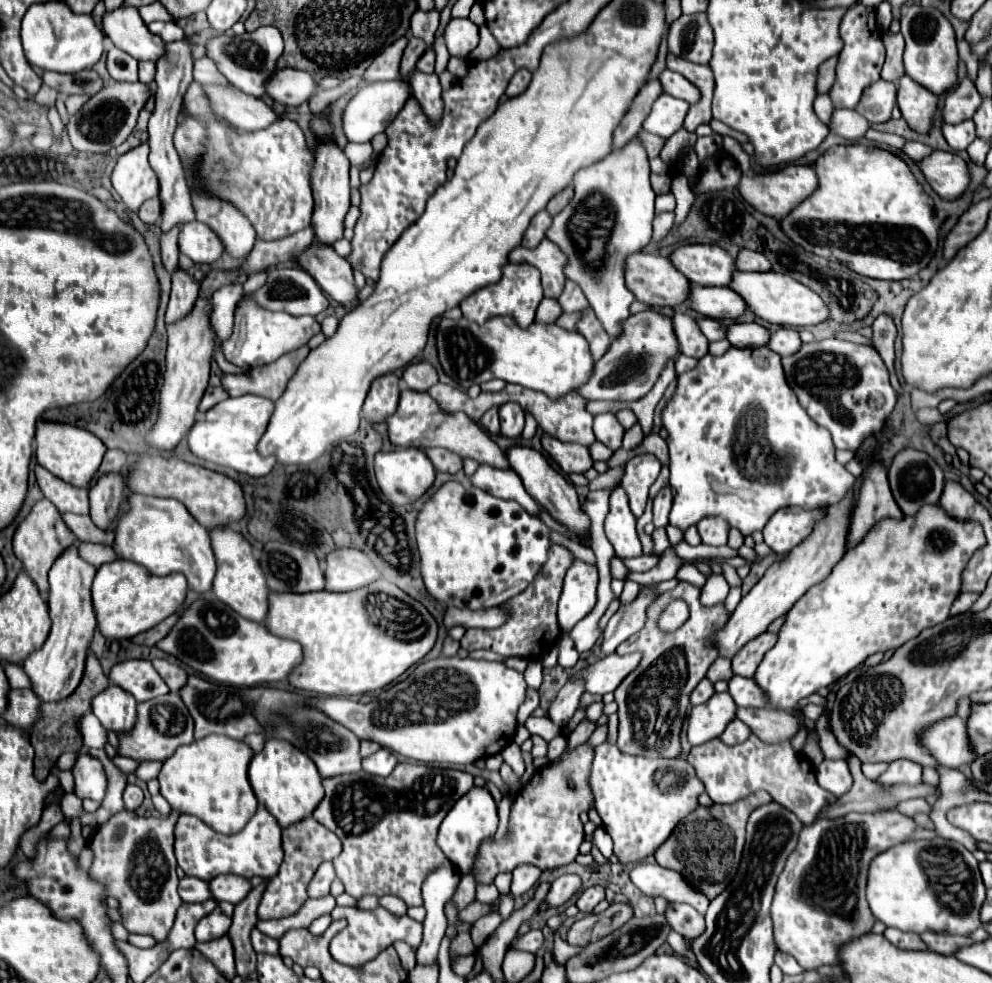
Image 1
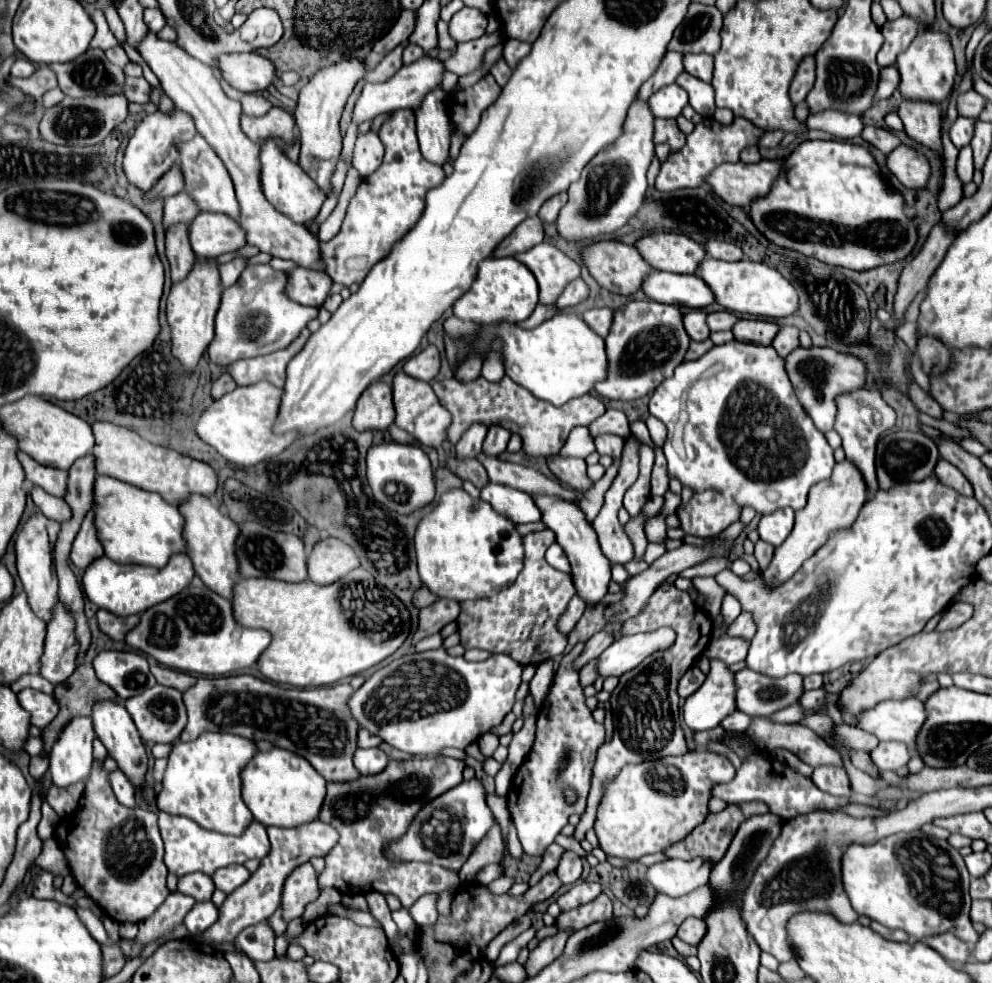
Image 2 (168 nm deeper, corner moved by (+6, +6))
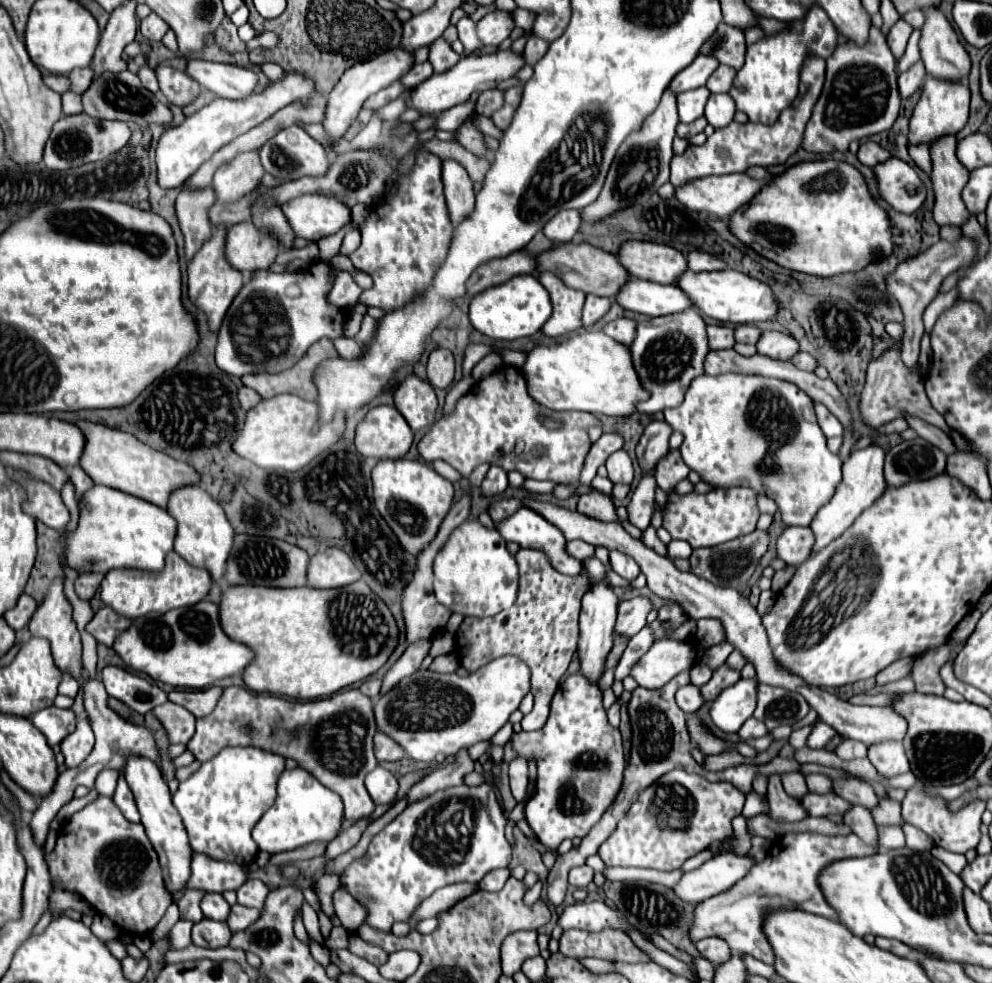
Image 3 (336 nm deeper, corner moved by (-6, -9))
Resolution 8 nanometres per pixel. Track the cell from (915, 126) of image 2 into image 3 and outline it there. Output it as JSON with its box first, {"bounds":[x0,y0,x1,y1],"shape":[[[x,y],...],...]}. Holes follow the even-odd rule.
{"bounds":[929,135,969,225],"shape":[[[943,135],[937,137],[929,143],[929,151],[931,151],[931,179],[933,179],[933,189],[935,189],[935,209],[933,209],[933,217],[939,225],[963,225],[963,221],[969,217],[967,207],[961,201],[961,189],[965,187],[967,179],[969,179],[969,171],[961,165],[961,161],[957,159],[957,139],[955,135]]]}

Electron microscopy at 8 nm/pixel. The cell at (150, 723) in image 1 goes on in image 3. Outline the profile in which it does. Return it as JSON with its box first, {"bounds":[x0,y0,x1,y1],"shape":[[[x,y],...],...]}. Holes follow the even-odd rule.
{"bounds":[153,701,195,743],"shape":[[[171,701],[153,709],[155,717],[161,721],[163,729],[167,731],[169,743],[189,743],[195,735],[195,717],[185,709]]]}

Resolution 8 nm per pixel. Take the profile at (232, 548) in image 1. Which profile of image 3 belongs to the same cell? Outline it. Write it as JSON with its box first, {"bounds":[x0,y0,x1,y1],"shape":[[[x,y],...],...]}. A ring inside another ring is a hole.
{"bounds":[167,487,235,581],"shape":[[[183,487],[183,491],[175,491],[175,495],[171,495],[171,507],[167,507],[167,511],[177,521],[175,551],[189,565],[207,569],[213,581],[223,579],[227,559],[235,541],[235,529],[231,527],[221,505],[203,487]]]}

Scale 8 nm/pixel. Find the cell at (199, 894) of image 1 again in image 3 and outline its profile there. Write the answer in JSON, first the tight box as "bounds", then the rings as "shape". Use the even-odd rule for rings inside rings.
{"bounds":[201,893,229,921],"shape":[[[205,893],[201,899],[201,911],[205,917],[215,919],[215,921],[225,921],[229,915],[229,903],[221,893]]]}

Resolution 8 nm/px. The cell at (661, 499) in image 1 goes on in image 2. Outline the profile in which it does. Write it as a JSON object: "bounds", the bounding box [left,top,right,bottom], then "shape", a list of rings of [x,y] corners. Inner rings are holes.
{"bounds":[651,450,669,496],"shape":[[[655,450],[655,466],[651,474],[651,494],[663,496],[669,490],[669,476],[667,476],[667,460],[663,456],[663,450]]]}

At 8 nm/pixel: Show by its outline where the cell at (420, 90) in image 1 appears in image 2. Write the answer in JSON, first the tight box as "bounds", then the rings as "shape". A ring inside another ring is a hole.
{"bounds":[415,88,451,164],"shape":[[[441,88],[425,96],[421,108],[415,110],[417,138],[421,154],[433,164],[447,164],[451,146],[451,120],[447,116],[447,92]]]}

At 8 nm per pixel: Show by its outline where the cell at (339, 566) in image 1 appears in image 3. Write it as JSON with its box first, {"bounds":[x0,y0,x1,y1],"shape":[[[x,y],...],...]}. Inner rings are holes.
{"bounds":[307,547,361,589],"shape":[[[329,547],[311,557],[307,583],[315,589],[337,589],[361,579],[361,571],[353,559],[337,547]]]}

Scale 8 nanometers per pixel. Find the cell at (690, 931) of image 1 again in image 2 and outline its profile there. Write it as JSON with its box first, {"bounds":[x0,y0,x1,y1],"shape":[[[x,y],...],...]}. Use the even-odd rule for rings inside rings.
{"bounds":[677,918,707,946],"shape":[[[687,918],[681,926],[679,926],[679,932],[677,936],[687,942],[687,944],[693,944],[697,946],[699,940],[703,940],[703,936],[707,934],[707,924],[703,918]]]}

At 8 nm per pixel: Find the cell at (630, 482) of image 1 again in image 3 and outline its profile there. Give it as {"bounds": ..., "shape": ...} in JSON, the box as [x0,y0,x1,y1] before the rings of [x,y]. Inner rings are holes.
{"bounds":[627,473,657,531],"shape":[[[649,473],[641,479],[641,483],[637,485],[627,511],[629,511],[629,521],[639,527],[641,531],[649,527],[651,517],[655,513],[655,491],[657,491],[657,481],[655,475]]]}

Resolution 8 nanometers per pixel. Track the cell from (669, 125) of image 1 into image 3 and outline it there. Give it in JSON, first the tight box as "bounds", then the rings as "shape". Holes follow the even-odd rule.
{"bounds":[677,87,709,123],"shape":[[[699,87],[695,91],[679,93],[677,95],[677,109],[679,109],[679,121],[681,123],[693,123],[695,119],[703,117],[703,107],[707,103],[709,91],[707,87]]]}

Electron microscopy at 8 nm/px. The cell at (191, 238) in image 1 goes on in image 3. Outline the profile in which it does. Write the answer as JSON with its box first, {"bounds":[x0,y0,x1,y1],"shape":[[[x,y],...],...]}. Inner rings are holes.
{"bounds":[223,221,277,273],"shape":[[[251,221],[237,223],[227,229],[223,253],[227,263],[241,273],[267,269],[277,255],[275,243],[265,235],[259,235]]]}

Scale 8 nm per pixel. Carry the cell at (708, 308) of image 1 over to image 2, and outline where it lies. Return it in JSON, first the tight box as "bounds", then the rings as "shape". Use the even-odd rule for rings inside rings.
{"bounds":[641,270,713,308],"shape":[[[653,270],[647,280],[643,280],[641,290],[649,300],[687,306],[687,308],[705,308],[713,304],[713,294],[703,280],[697,276],[685,274],[669,274],[661,270]]]}

